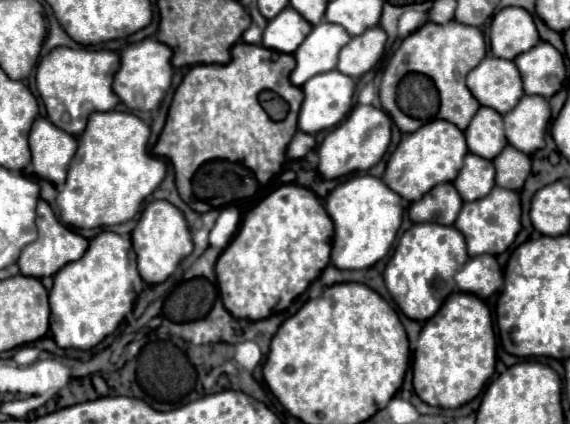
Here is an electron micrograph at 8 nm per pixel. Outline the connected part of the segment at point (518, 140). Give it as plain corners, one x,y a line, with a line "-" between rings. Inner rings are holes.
524,94
518,104
504,114
508,144
528,154
544,148
544,134
551,116
552,110
546,98

